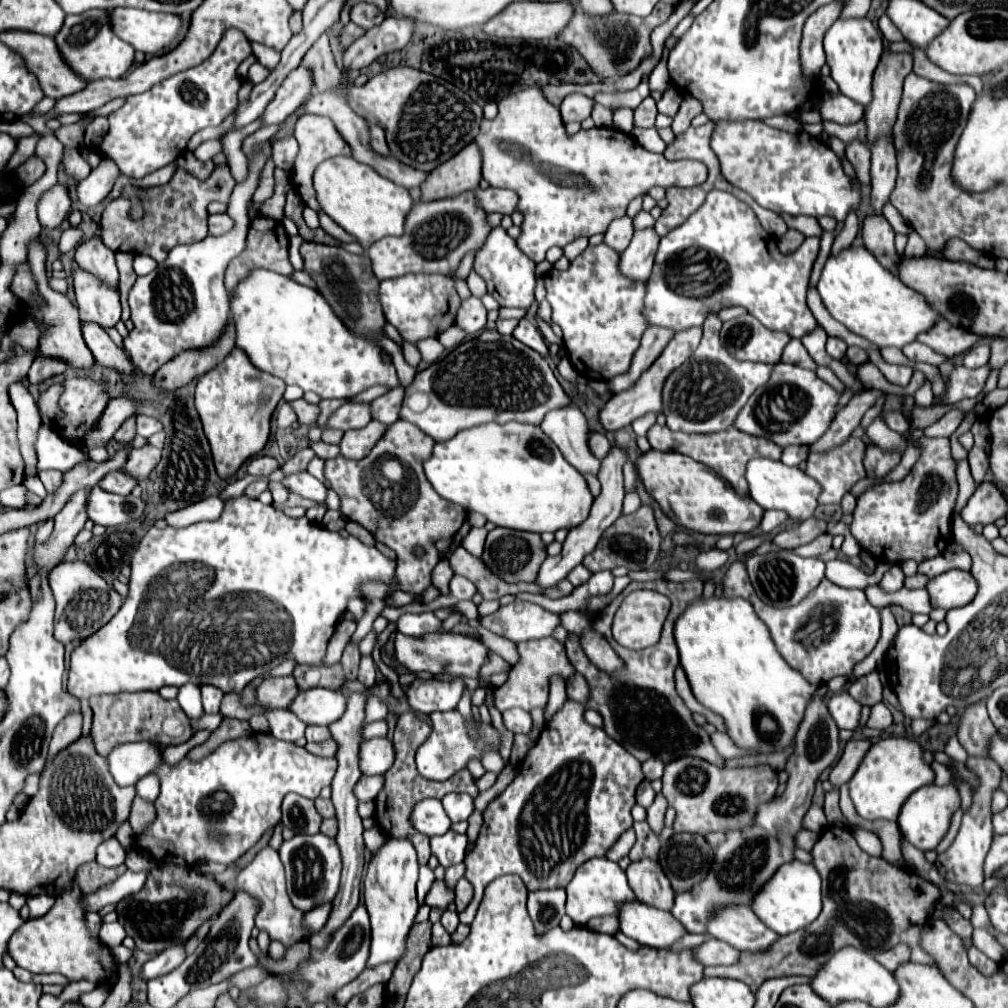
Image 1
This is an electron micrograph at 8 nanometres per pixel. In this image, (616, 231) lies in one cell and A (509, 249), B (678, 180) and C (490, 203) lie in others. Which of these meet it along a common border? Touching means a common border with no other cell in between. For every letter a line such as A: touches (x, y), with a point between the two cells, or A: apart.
A: apart
B: touches (612, 221)
C: apart

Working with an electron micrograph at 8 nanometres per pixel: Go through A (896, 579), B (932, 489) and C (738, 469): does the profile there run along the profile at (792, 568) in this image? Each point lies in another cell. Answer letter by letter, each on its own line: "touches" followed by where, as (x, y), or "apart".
A: apart
B: apart
C: apart

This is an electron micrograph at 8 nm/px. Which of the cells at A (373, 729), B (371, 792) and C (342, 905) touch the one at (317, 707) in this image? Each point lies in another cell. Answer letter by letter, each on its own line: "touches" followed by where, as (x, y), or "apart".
A: apart
B: apart
C: touches (343, 712)

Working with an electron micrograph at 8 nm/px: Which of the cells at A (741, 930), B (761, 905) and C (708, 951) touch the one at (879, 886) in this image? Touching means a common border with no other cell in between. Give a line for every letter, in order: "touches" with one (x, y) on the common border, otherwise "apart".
A: touches (761, 952)
B: touches (821, 901)
C: touches (725, 964)

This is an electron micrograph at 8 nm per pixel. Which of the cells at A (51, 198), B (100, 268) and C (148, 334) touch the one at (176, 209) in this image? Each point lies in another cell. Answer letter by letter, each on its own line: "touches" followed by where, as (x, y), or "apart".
A: apart
B: touches (107, 246)
C: touches (182, 244)

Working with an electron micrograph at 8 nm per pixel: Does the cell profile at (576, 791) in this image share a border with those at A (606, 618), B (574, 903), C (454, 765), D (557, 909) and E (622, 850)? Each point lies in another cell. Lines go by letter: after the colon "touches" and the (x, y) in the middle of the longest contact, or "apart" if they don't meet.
A: touches (621, 745)
B: touches (581, 865)
C: apart
D: touches (546, 888)
E: touches (617, 840)

